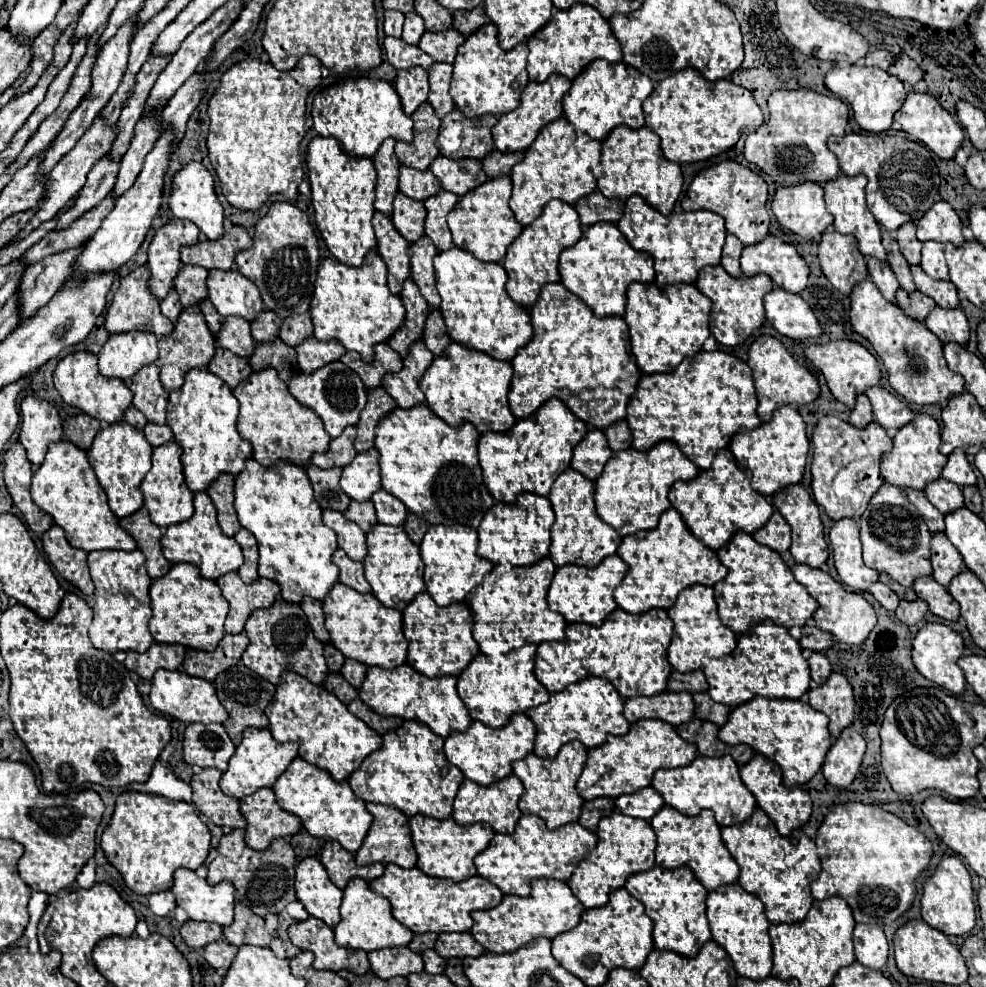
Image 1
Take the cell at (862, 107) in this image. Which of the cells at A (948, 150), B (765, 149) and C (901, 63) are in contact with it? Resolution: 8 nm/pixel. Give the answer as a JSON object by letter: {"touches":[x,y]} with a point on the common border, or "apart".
{"A":{"touches":[900,107]},"B":{"touches":[842,100]},"C":{"touches":[897,77]}}

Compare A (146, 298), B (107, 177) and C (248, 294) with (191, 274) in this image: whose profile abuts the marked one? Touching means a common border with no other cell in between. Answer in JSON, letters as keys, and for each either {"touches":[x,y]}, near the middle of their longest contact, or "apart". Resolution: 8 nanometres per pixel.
{"A":"apart","B":"apart","C":{"touches":[206,285]}}

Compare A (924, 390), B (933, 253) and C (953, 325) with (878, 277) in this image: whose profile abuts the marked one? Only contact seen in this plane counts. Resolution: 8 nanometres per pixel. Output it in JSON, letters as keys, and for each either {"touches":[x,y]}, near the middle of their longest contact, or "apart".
{"A":{"touches":[879,290]},"B":"apart","C":"apart"}

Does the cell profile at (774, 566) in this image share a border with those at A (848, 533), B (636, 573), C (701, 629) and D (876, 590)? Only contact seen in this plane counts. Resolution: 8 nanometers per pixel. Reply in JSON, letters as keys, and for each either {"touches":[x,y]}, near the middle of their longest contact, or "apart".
{"A":"apart","B":{"touches":[723,565]},"C":{"touches":[719,616]},"D":"apart"}

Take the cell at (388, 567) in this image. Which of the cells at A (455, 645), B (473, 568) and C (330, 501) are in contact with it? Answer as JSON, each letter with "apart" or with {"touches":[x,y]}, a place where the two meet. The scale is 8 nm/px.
{"A":{"touches":[412,599]},"B":{"touches":[423,568]},"C":"apart"}

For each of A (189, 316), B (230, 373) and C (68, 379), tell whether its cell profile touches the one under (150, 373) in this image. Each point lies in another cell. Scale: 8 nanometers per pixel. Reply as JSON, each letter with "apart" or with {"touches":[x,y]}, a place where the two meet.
{"A":{"touches":[161,381]},"B":"apart","C":{"touches":[132,395]}}

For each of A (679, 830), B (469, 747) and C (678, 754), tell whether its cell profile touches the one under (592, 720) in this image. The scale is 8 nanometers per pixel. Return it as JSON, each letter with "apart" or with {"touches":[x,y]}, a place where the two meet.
{"A":"apart","B":{"touches":[535,729]},"C":{"touches":[611,734]}}

